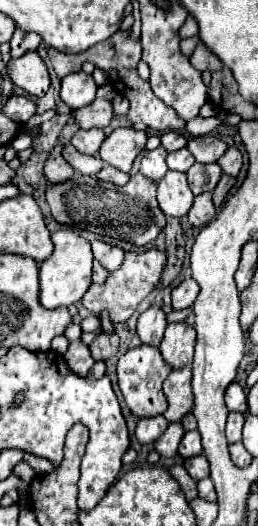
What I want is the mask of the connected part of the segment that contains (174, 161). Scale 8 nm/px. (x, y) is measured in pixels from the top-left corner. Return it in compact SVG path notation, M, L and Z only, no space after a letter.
M182 148L182 150L176 150L176 152L170 152L168 158L168 168L170 170L178 170L178 172L188 172L188 168L196 162L194 156L188 152L188 148Z

